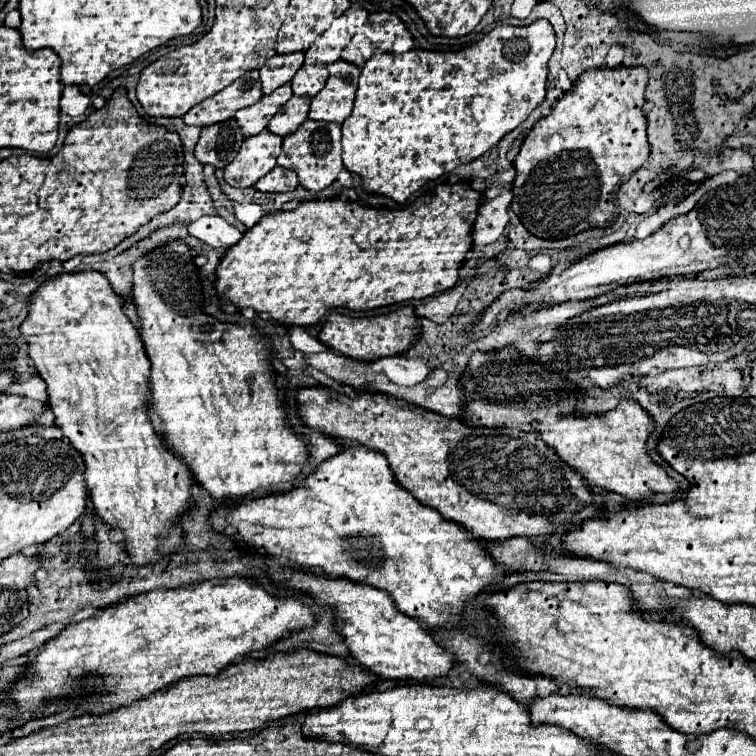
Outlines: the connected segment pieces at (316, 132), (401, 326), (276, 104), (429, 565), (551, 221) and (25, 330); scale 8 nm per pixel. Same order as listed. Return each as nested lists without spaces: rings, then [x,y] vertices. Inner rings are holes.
[[[306,120],[294,134],[284,138],[282,154],[278,156],[278,166],[294,170],[298,174],[300,184],[306,190],[322,192],[336,180],[342,166],[342,134],[340,124],[326,124],[326,122],[314,122]]]
[[[402,306],[388,314],[362,316],[362,318],[354,318],[354,320],[332,312],[332,314],[328,314],[328,322],[322,328],[318,340],[324,346],[328,346],[348,358],[354,358],[360,362],[372,362],[378,358],[390,358],[390,356],[404,354],[420,334],[416,320],[418,320],[418,316],[412,306]]]
[[[284,84],[280,88],[276,88],[272,94],[262,96],[262,100],[258,100],[258,104],[250,106],[250,108],[242,108],[236,114],[236,122],[242,128],[244,138],[256,136],[258,132],[262,132],[268,126],[268,120],[274,118],[274,114],[292,98],[292,88],[290,84]]]
[[[348,446],[348,448],[342,448],[342,452],[326,458],[304,482],[300,482],[294,490],[290,492],[284,492],[284,494],[272,494],[272,496],[264,496],[264,498],[254,498],[254,500],[248,500],[248,502],[242,502],[234,508],[218,508],[210,514],[210,526],[220,532],[220,534],[226,534],[230,536],[232,540],[248,546],[248,548],[264,548],[266,554],[274,556],[274,558],[280,558],[280,560],[288,560],[292,564],[298,564],[302,568],[320,568],[326,576],[330,578],[348,578],[348,580],[354,580],[354,582],[360,582],[360,584],[368,584],[368,586],[374,586],[378,590],[386,590],[394,602],[398,604],[398,608],[402,612],[406,612],[406,616],[414,616],[418,622],[422,622],[426,628],[438,628],[438,626],[446,626],[446,628],[452,628],[460,622],[460,614],[466,606],[466,600],[472,600],[482,588],[486,588],[488,584],[496,584],[504,578],[504,570],[500,566],[494,564],[494,560],[486,554],[484,546],[480,540],[474,540],[470,538],[470,534],[458,526],[456,522],[450,522],[446,518],[440,516],[438,510],[430,508],[430,506],[424,506],[422,502],[418,502],[406,488],[402,488],[398,484],[398,480],[394,478],[390,466],[388,466],[388,460],[386,456],[382,456],[380,452],[374,452],[366,446]]]
[[[600,68],[584,72],[572,92],[556,104],[550,116],[536,122],[514,160],[514,200],[512,210],[518,214],[526,230],[538,238],[568,238],[588,228],[606,228],[616,216],[616,188],[624,184],[646,160],[650,146],[646,140],[646,118],[642,114],[648,70],[638,68]]]
[[[88,270],[48,278],[32,294],[30,314],[22,322],[20,332],[28,340],[30,358],[48,386],[48,406],[56,416],[56,426],[60,426],[64,436],[84,458],[84,480],[96,514],[108,528],[120,528],[124,532],[126,550],[136,566],[146,566],[174,552],[184,540],[176,520],[180,512],[188,508],[192,478],[182,456],[170,452],[166,442],[152,428],[148,418],[150,360],[136,328],[124,314],[120,298],[110,290],[106,276]]]

